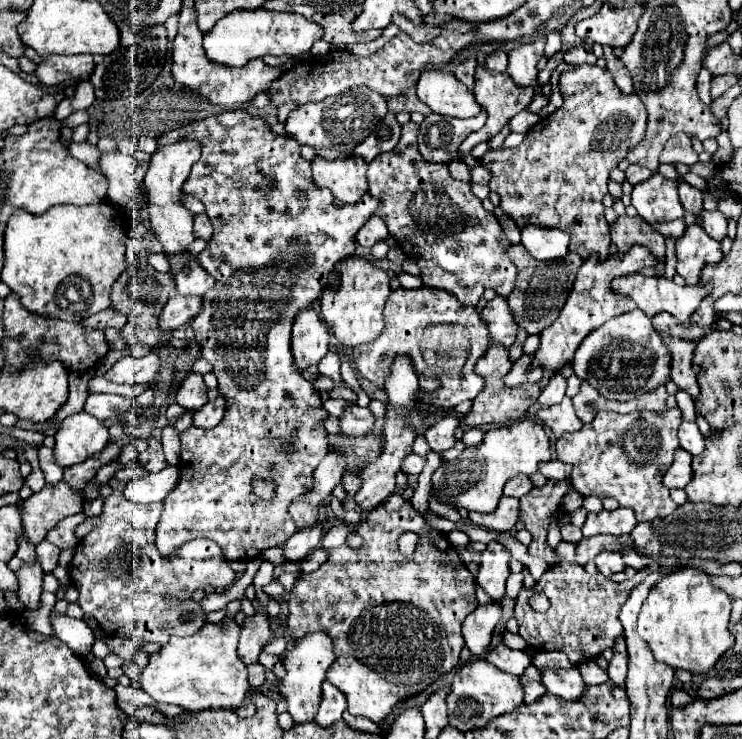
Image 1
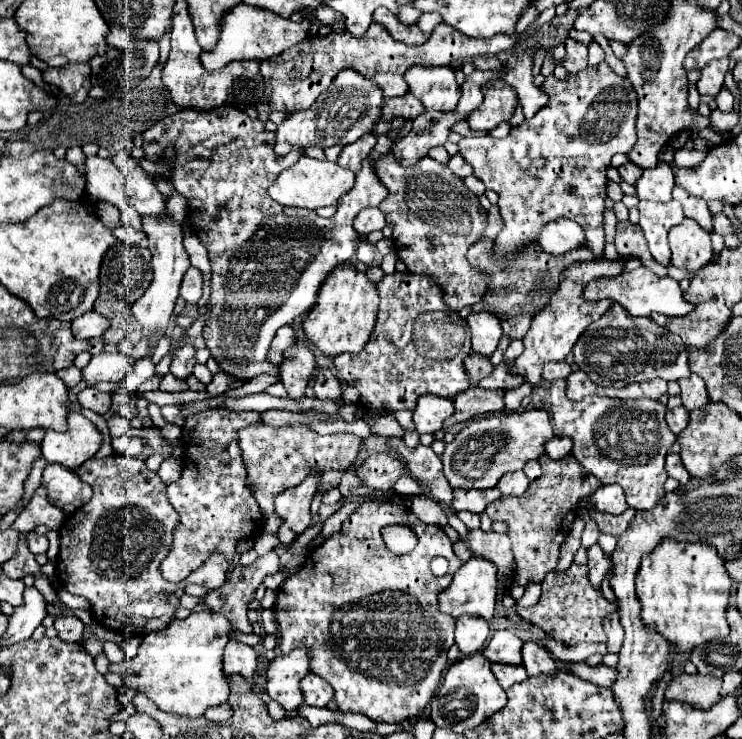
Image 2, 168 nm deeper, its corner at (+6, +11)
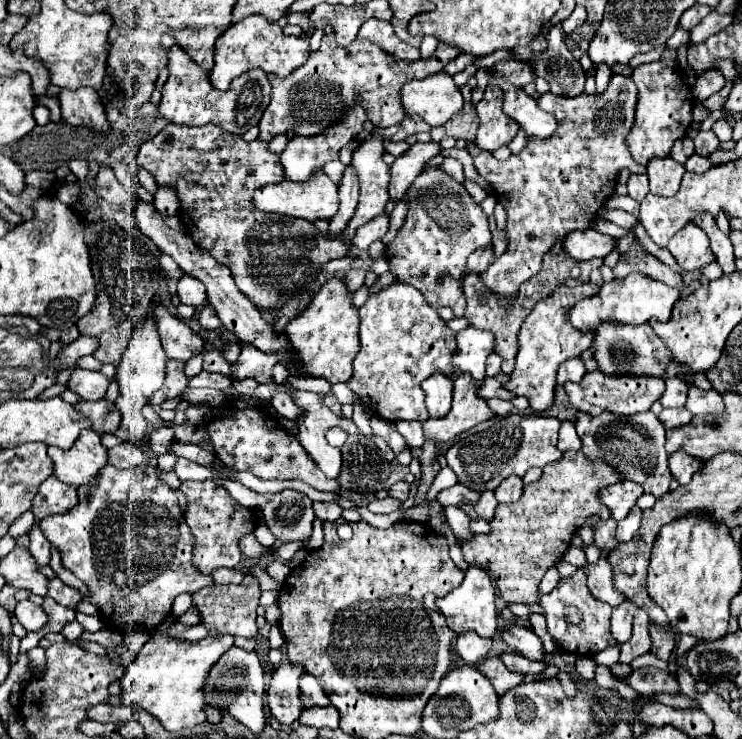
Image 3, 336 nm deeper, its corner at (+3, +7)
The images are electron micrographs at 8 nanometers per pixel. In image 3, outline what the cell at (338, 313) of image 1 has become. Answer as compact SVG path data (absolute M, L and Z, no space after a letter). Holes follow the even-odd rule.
M331 277L315 293L311 305L285 327L291 347L299 353L303 369L313 377L325 377L329 383L349 381L353 359L359 353L359 317L353 307L353 295L347 289L345 277Z

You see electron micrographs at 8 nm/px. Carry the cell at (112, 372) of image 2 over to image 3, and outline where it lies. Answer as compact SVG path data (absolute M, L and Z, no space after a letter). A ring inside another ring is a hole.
M75 369L73 375L69 377L69 389L87 401L103 399L109 383L111 379L105 377L101 371L89 371L89 369Z

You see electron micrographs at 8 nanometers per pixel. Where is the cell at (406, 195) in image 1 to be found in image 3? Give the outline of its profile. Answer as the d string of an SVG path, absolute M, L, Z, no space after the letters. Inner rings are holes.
M435 165L427 167L419 175L419 181L411 185L403 195L403 201L409 211L395 239L387 245L385 257L389 271L397 275L397 281L419 289L435 309L449 307L455 317L465 317L467 299L463 297L461 275L465 271L467 257L477 247L491 241L487 215L461 183Z

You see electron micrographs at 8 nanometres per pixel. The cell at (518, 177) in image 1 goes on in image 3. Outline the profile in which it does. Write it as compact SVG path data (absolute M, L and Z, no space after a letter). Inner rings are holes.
M617 75L603 93L595 95L581 93L579 97L559 97L547 91L537 99L537 103L543 111L549 111L557 117L557 129L551 137L547 137L547 141L529 141L519 155L511 155L505 161L495 159L487 151L479 151L473 141L467 143L477 173L491 185L493 195L507 211L507 249L481 273L483 283L501 295L515 295L523 281L537 275L543 255L553 247L555 241L561 241L565 233L593 227L599 209L615 193L617 173L623 167L627 167L631 173L645 173L645 167L635 163L631 151L627 149L627 133L631 131L637 105L637 87L629 77Z

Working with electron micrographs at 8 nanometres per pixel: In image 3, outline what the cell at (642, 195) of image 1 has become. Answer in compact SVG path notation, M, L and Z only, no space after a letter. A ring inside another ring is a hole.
M671 157L655 159L647 165L647 177L651 185L653 195L671 197L679 191L681 177L685 173L685 167L681 163L675 163Z

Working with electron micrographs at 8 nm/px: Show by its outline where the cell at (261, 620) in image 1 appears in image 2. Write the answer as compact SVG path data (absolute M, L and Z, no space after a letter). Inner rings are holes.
M230 641L224 651L224 673L228 677L240 675L252 687L256 673L256 651L244 643Z

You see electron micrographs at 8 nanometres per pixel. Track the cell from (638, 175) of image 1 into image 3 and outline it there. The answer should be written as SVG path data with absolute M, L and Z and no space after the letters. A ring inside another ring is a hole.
M631 173L629 175L629 181L627 181L627 189L629 189L629 197L633 197L635 201L643 201L643 197L649 193L649 181L645 175L635 175Z

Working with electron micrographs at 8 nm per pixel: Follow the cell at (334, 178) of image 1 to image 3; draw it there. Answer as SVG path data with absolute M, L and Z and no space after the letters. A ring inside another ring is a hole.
M323 171L315 173L315 177L311 177L311 181L303 181L303 183L283 179L281 183L265 185L265 187L255 191L253 201L255 201L255 207L259 211L263 211L263 213L279 213L279 215L289 215L289 217L303 217L303 219L309 219L309 221L331 219L337 213L337 207L339 207L337 185Z

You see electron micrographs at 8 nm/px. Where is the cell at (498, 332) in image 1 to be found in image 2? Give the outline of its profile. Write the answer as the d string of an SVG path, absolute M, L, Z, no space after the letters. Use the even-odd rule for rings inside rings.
M480 311L480 313L468 315L466 323L468 323L470 335L472 335L472 351L482 357L490 357L502 337L500 321L496 321L496 317L492 313Z

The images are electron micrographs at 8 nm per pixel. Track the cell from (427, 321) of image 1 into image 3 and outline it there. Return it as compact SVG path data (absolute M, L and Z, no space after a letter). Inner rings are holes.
M393 283L373 293L367 303L359 307L359 319L361 351L353 361L353 377L347 381L349 389L377 417L393 423L401 419L425 421L429 413L423 403L421 381L435 371L453 377L455 365L451 367L451 357L455 357L455 333L439 319L437 311L423 301L419 289L403 283Z

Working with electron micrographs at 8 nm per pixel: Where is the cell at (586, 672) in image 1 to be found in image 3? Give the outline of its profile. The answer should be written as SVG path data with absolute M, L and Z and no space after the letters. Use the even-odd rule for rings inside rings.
M650 652L635 658L631 662L632 669L638 669L642 666L654 666L661 670L668 671L668 663L660 660Z

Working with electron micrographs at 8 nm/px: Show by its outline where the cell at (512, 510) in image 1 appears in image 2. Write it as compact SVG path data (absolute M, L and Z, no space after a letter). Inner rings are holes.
M452 489L454 499L452 499L452 509L456 513L460 511L470 511L470 513L482 513L488 503L500 497L498 489L488 489L488 491L468 491L468 489Z

